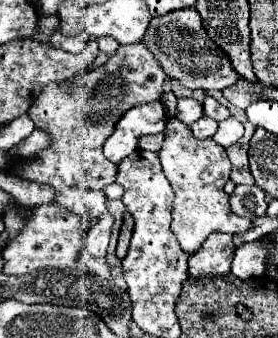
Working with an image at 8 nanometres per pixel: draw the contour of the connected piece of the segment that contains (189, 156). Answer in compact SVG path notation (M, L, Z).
M168 118L166 138L162 142L160 162L164 168L166 178L170 180L174 188L174 234L180 242L180 248L186 254L198 252L202 242L212 232L230 232L230 234L244 234L252 230L252 220L240 218L230 210L228 194L224 192L224 184L230 180L230 160L226 156L226 150L210 140L198 140L192 136L190 126L180 122L178 118Z

